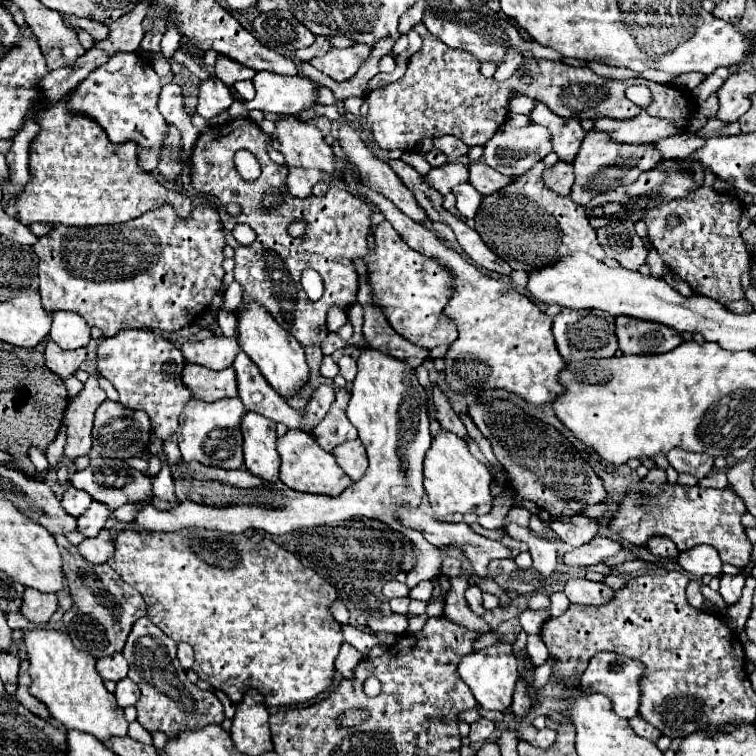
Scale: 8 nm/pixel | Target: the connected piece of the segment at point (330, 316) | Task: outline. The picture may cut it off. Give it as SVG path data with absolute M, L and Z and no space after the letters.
M329 309L329 313L327 313L327 327L329 327L329 331L337 331L339 327L343 327L345 323L347 323L347 313L345 311L341 311L341 309Z

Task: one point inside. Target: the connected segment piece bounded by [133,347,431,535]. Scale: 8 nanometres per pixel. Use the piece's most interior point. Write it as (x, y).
(388, 406)

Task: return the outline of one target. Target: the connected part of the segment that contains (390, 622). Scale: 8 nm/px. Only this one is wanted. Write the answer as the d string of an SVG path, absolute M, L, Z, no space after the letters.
M393 613L391 617L383 617L383 619L369 619L369 625L373 631L385 631L385 633L405 633L407 625L409 625L409 619L407 615L397 615Z

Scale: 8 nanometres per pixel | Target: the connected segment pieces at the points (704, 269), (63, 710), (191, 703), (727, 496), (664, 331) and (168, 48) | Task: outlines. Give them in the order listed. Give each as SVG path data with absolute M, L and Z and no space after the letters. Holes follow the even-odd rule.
M701 187L689 197L673 199L647 211L643 221L649 229L651 245L657 249L671 273L687 281L695 293L729 303L745 297L741 277L751 271L751 253L737 229L741 211L743 209L733 195L719 193L711 187ZM669 215L681 217L681 223L675 229L667 227Z
M31 629L25 633L25 645L29 653L29 675L33 685L29 693L41 699L51 717L65 729L79 729L91 733L99 741L113 737L125 737L129 723L123 717L123 709L117 705L113 693L103 685L95 669L95 659L89 653L77 651L69 635L53 629Z
M141 617L137 625L133 625L123 649L123 657L129 661L129 679L133 679L141 691L141 697L135 703L137 721L149 733L163 731L169 739L177 737L181 731L201 729L211 723L219 725L225 719L221 701L211 691L203 691L187 681L185 669L179 665L175 653L177 643L169 639L159 627L155 627L147 617Z
M633 485L631 491L627 493L627 497L621 501L621 507L617 509L615 517L609 521L611 529L621 533L621 537L627 539L629 543L645 545L651 535L667 535L669 539L675 541L677 549L681 549L681 551L689 549L689 547L695 547L695 545L701 545L701 543L707 543L707 545L711 545L711 547L715 547L719 551L719 557L721 557L723 563L731 563L735 567L745 567L751 561L753 545L745 537L745 529L741 525L741 517L747 513L747 507L745 507L743 499L735 491L731 491L731 487L725 487L725 489L699 489L699 487L691 487L689 491L683 485L667 487L665 491L655 487L655 499L643 499L643 495L639 495L637 491L641 491L645 497L651 495L649 487Z
M617 317L619 349L629 355L667 353L683 343L683 337L667 325L637 321L635 317Z
M167 21L167 31L165 31L163 41L161 41L161 53L159 55L165 59L171 59L171 55L175 53L175 49L179 47L179 41L181 41L181 33L173 23L175 21Z

